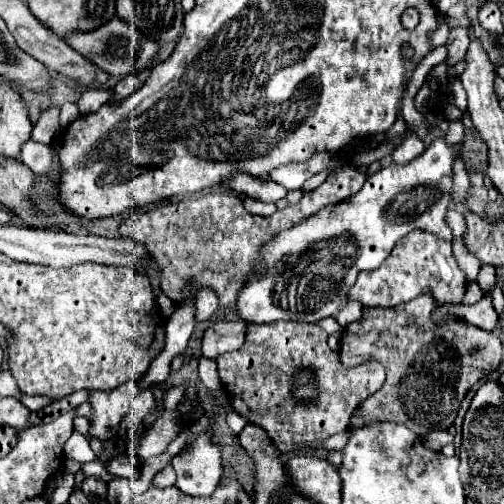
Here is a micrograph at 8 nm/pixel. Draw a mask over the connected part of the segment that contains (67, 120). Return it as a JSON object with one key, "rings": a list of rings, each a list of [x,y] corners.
{"rings":[[[64,103],[60,108],[60,121],[62,121],[64,127],[70,125],[70,123],[74,123],[78,117],[80,117],[80,111],[78,111],[75,103]]]}

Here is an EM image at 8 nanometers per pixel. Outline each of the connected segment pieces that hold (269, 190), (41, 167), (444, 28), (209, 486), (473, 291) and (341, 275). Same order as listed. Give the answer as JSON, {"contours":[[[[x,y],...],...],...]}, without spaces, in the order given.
{"contours":[[[[234,173],[234,177],[230,177],[230,181],[222,181],[222,185],[264,203],[276,203],[286,197],[286,189],[270,181],[270,177],[246,177],[244,173]]],[[[30,139],[26,141],[26,145],[22,145],[20,161],[26,163],[34,173],[48,173],[52,167],[52,149]]],[[[442,23],[434,33],[430,33],[430,45],[432,45],[432,49],[438,47],[438,45],[444,45],[444,41],[448,39],[448,33],[450,33],[448,23]]],[[[200,433],[186,453],[180,453],[172,459],[172,467],[178,475],[176,487],[182,493],[210,497],[222,477],[220,449],[206,433]]],[[[468,283],[468,289],[466,289],[466,297],[462,299],[464,305],[472,305],[476,301],[480,301],[484,295],[484,291],[478,287],[478,283]]],[[[444,137],[432,141],[430,147],[424,149],[418,157],[404,165],[388,165],[378,173],[366,179],[366,185],[346,201],[336,205],[326,205],[306,221],[294,225],[294,229],[284,229],[282,233],[274,235],[262,249],[258,251],[258,261],[250,281],[240,289],[236,297],[234,313],[246,323],[272,323],[278,319],[286,321],[304,321],[304,323],[318,323],[320,319],[332,317],[338,313],[340,305],[348,301],[346,293],[354,285],[356,277],[362,271],[382,265],[382,261],[390,255],[396,241],[402,239],[406,233],[414,231],[416,225],[420,229],[428,229],[440,235],[446,241],[452,241],[452,231],[444,221],[448,205],[452,201],[452,167],[456,159],[462,159],[460,145],[448,145]]]]}

